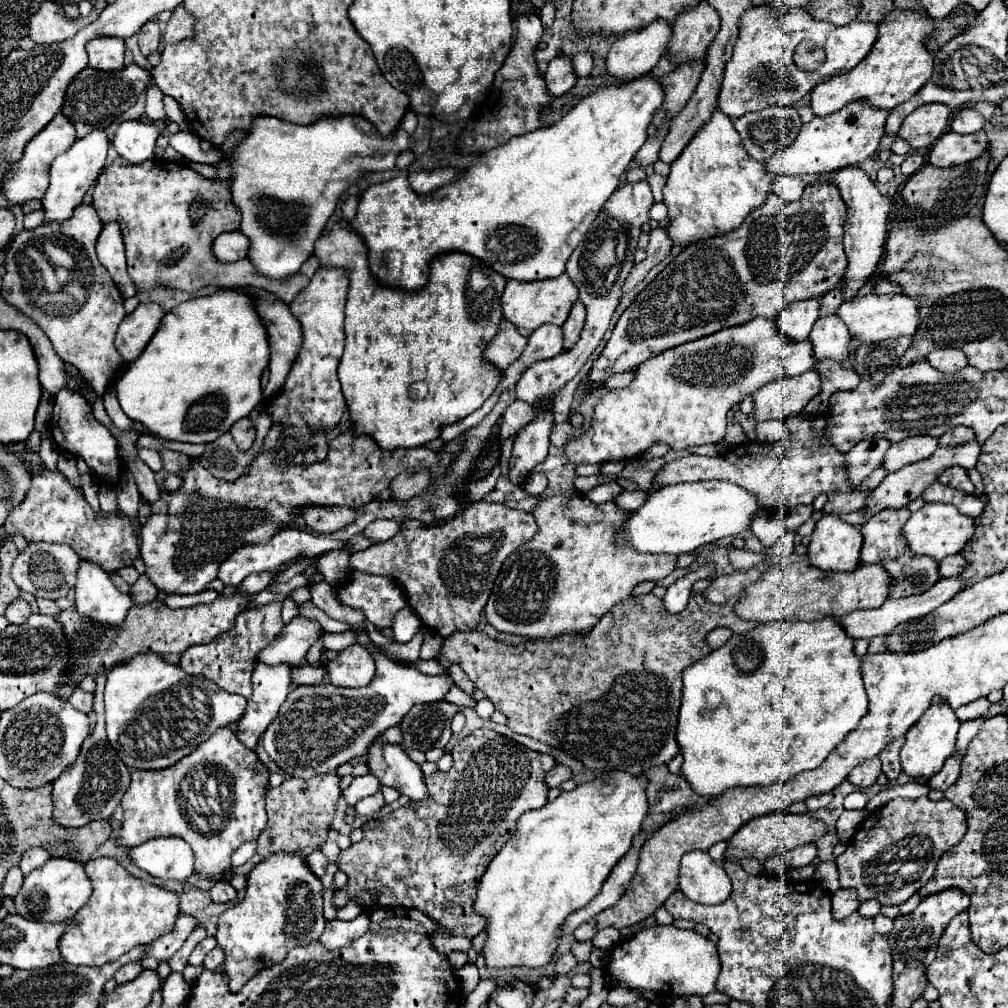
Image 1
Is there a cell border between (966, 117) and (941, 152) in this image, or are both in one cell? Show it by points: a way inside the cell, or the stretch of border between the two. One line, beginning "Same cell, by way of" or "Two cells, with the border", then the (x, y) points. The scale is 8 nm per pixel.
Two cells, with the border (950, 129), (953, 132), (957, 132), (957, 134), (964, 135), (974, 134), (975, 132), (978, 132), (979, 130), (983, 129)

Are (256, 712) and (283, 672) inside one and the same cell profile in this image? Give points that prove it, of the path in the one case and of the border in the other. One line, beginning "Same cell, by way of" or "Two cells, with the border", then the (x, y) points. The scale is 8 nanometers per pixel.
Same cell, by way of (254, 716), (263, 716)

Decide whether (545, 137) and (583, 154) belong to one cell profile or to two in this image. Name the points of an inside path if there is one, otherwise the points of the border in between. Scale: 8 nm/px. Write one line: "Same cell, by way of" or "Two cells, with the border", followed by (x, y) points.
Same cell, by way of (563, 154)

